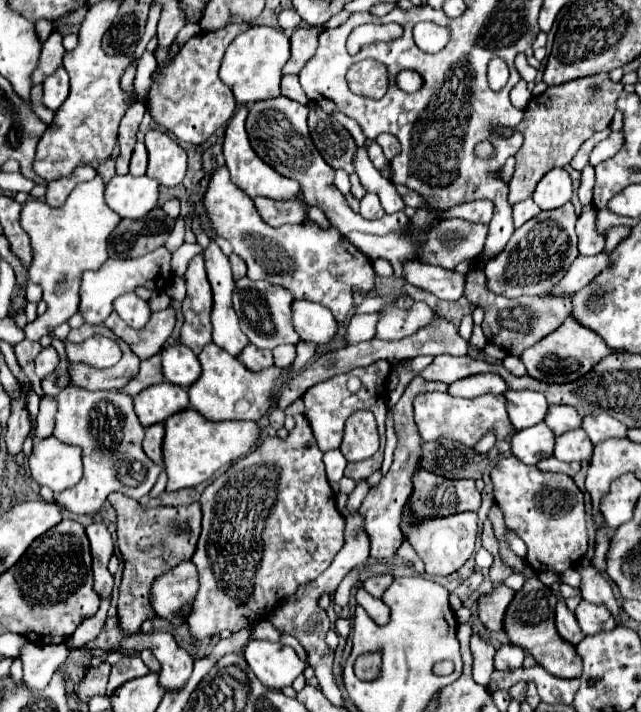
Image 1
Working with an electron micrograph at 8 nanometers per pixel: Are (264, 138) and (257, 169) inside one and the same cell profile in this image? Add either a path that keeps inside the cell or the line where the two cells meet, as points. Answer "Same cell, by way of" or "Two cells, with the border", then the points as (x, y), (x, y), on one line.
Two cells, with the border (248, 106), (246, 131), (253, 150), (261, 157), (263, 162), (270, 164), (271, 168), (274, 168), (279, 174), (292, 178), (295, 181)

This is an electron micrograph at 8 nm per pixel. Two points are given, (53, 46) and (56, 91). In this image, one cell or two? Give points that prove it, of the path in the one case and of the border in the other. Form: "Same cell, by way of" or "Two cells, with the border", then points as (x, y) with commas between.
Two cells, with the border (42, 84), (49, 76), (51, 76), (51, 74), (54, 74), (58, 69), (64, 67)

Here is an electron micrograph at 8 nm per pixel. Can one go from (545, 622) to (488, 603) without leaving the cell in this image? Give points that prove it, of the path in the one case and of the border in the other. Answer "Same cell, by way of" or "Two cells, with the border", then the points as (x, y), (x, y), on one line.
Two cells, with the border (502, 630), (502, 619), (505, 617), (506, 607), (509, 606), (516, 592)

